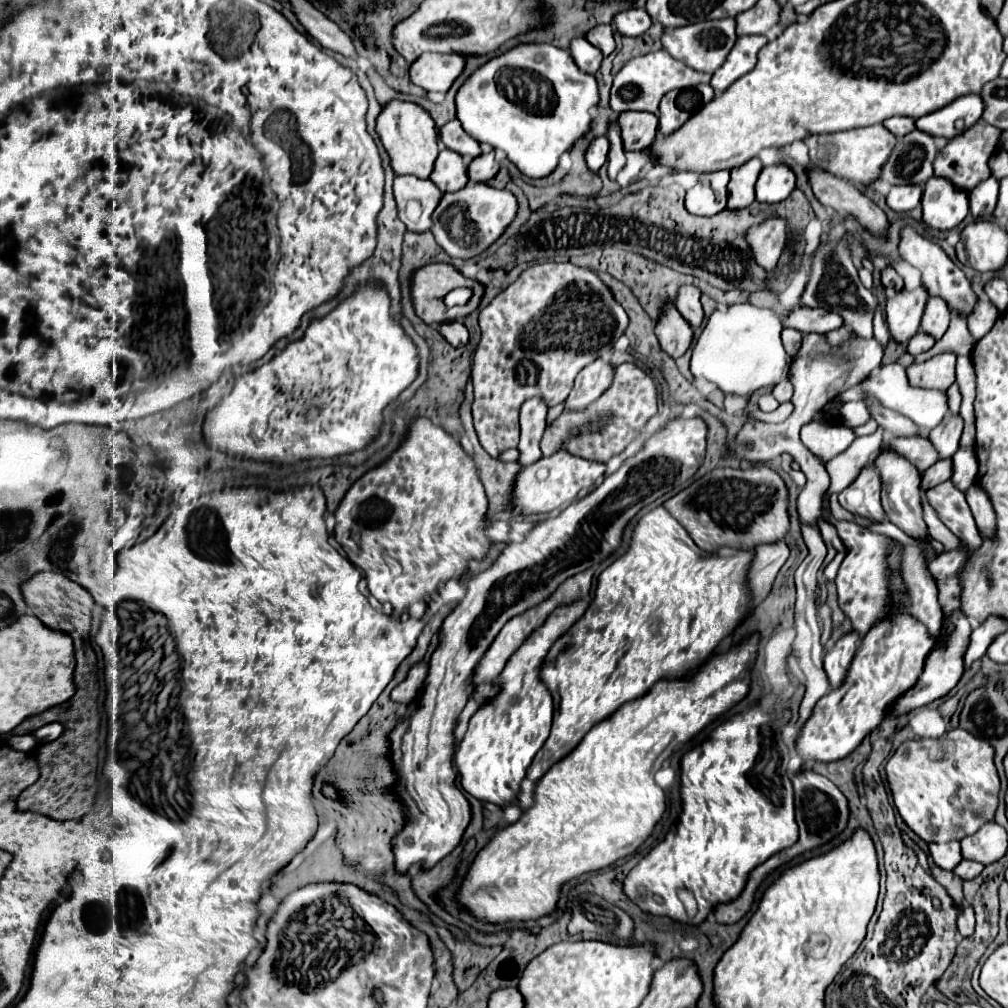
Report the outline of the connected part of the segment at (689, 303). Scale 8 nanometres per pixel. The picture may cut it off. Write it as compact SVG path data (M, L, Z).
M683 285L675 299L677 311L683 315L685 321L689 321L691 327L699 327L703 323L703 307L699 297L701 293L695 285Z

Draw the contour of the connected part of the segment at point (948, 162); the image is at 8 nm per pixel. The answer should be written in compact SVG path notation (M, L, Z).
M977 121L975 125L971 125L969 129L965 129L961 135L953 137L945 147L939 149L935 163L933 163L935 177L943 177L965 191L975 189L975 185L983 183L987 177L991 177L989 159L999 145L999 137L1001 137L999 129L995 129L993 125L987 125L983 121Z

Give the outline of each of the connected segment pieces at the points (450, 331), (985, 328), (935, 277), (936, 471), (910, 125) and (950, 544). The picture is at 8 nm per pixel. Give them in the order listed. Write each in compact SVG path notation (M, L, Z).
M451 321L451 323L443 323L441 325L441 335L453 345L453 347L463 347L469 341L469 331L461 321Z
M981 297L979 305L975 307L975 311L967 317L969 323L969 331L975 339L981 339L983 335L987 335L993 327L993 323L999 319L999 311L995 309L995 305L987 303L985 297Z
M905 227L901 231L899 253L907 263L911 263L913 267L917 267L921 271L921 283L927 289L927 293L931 297L941 297L949 305L949 309L953 309L961 317L965 317L975 307L975 301L979 301L979 297L975 295L975 291L973 291L969 279L965 277L965 273L945 255L945 251L939 245L923 239L919 233L915 233L915 229Z
M951 459L937 461L933 467L929 467L921 477L921 489L931 489L951 477Z
M889 117L883 121L883 125L893 133L893 135L907 135L915 129L915 121L911 117Z
M923 501L923 513L925 513L925 523L929 527L929 535L935 541L939 541L945 547L945 551L955 551L955 549L963 547L963 543L959 541L959 537L955 537L947 527L943 527L943 523L939 519L935 519L933 509L925 501Z

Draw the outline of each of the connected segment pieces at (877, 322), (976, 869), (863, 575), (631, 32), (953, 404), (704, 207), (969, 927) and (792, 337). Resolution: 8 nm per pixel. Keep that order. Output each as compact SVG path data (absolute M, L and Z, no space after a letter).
M880 307L877 308L875 317L873 319L873 333L874 338L885 350L889 341L890 334Z
M963 859L963 861L953 869L953 873L959 875L961 879L973 879L973 877L977 877L981 871L983 871L983 865L979 865L977 861L967 861L967 859Z
M837 521L835 523L837 533L847 549L847 555L837 571L835 577L835 585L837 585L837 593L839 593L839 605L843 609L843 613L851 619L853 627L859 631L859 635L863 637L875 621L879 621L883 617L883 611L889 609L889 581L885 577L885 551L887 551L887 541L881 533L873 533L867 531L861 525L855 523L847 523L847 521Z
M627 9L613 17L615 27L625 37L639 37L651 27L651 17L645 9Z
M955 383L947 389L947 405L949 405L949 413L959 413L961 393L959 393L959 387Z
M729 171L701 173L699 183L687 191L685 207L691 215L715 215L721 213L727 205L727 183Z
M969 905L959 913L957 929L959 929L961 937L971 937L971 933L975 931L975 913L973 913L973 909Z
M783 329L783 345L785 345L785 351L791 357L799 351L801 341L803 341L803 333L801 331L797 331L797 329Z

